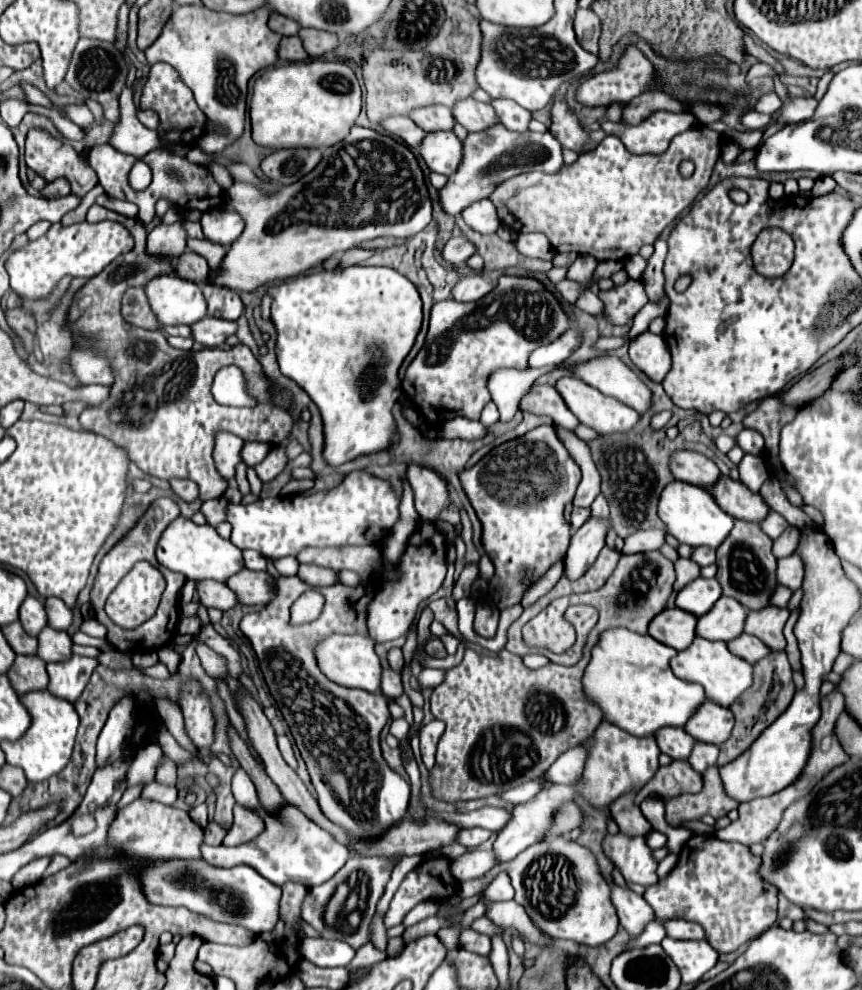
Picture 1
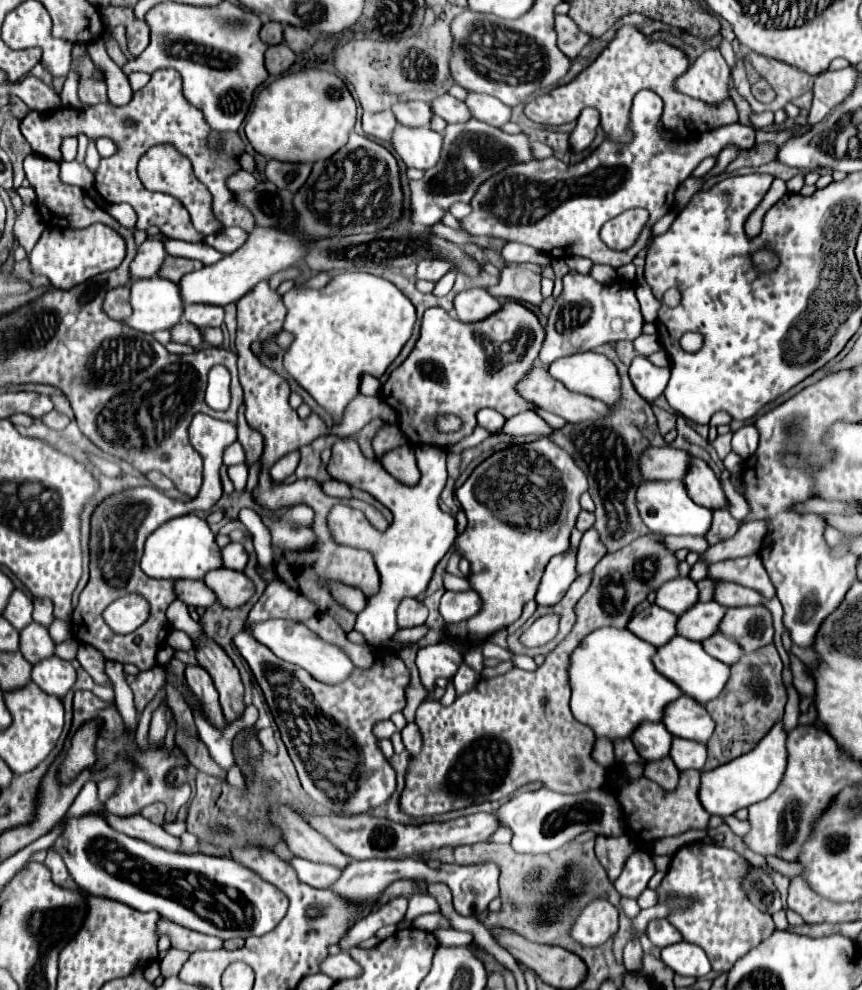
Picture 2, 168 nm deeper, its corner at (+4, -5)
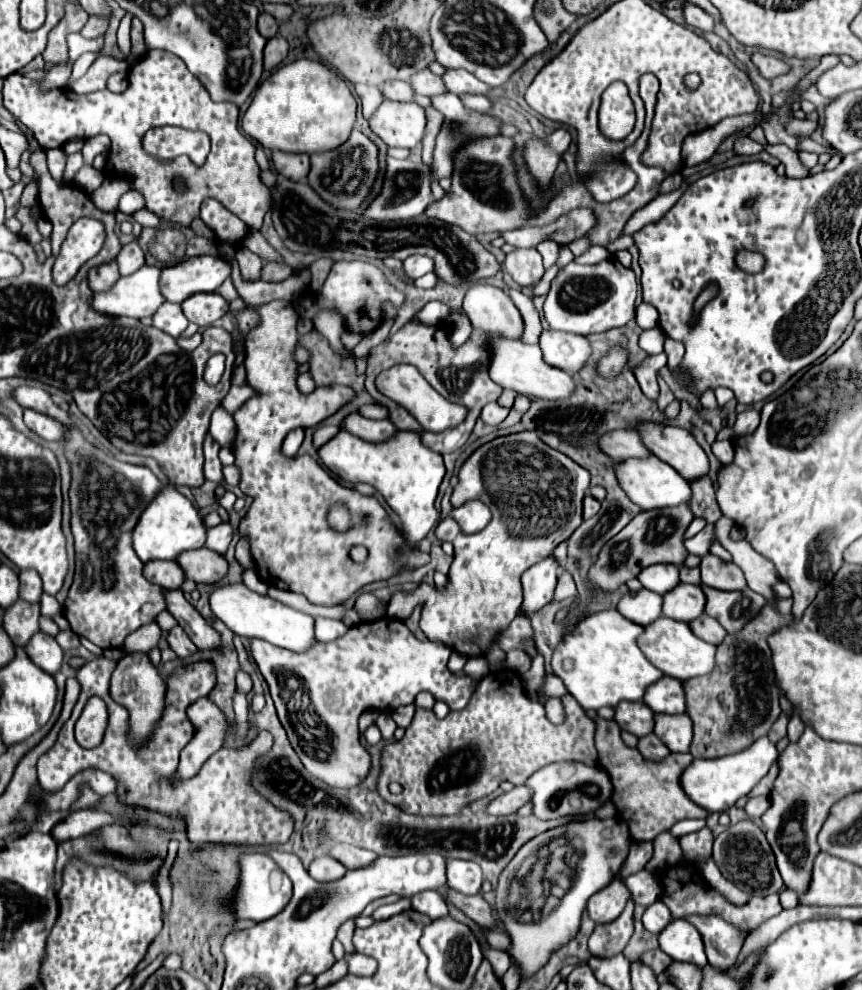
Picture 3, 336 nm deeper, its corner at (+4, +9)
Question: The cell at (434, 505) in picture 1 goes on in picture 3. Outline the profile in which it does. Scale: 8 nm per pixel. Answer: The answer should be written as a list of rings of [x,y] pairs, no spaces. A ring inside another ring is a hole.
[[[352,412],[348,414],[344,420],[342,420],[342,430],[362,438],[362,440],[368,440],[368,442],[382,442],[382,440],[388,440],[396,428],[392,422],[386,422],[386,420],[370,420],[370,418],[364,418],[360,416],[358,412]]]

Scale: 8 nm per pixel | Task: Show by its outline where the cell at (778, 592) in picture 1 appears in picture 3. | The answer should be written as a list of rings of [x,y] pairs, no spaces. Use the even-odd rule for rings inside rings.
[[[706,554],[700,564],[702,570],[702,582],[706,586],[718,588],[718,590],[742,590],[746,588],[744,572],[734,562],[722,562],[720,558]]]

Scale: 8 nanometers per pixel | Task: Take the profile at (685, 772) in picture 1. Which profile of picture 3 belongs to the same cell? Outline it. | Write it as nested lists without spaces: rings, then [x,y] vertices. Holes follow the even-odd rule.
[[[646,734],[644,738],[640,738],[638,740],[638,750],[640,750],[640,754],[644,758],[654,760],[654,762],[658,762],[658,760],[662,760],[662,758],[666,758],[670,754],[670,750],[654,734]]]

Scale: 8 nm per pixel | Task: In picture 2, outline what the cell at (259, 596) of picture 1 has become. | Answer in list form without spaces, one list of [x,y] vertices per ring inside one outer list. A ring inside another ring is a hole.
[[[226,568],[210,572],[210,576],[206,576],[204,582],[210,590],[214,590],[218,602],[230,610],[244,606],[256,592],[252,580],[244,572],[234,572]]]

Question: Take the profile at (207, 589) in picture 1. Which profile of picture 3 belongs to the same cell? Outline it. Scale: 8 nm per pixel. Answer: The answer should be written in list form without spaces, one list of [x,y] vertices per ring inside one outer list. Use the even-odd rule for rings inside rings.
[[[170,560],[170,562],[146,562],[144,564],[144,576],[152,582],[152,584],[158,584],[162,588],[168,588],[168,590],[176,590],[180,588],[180,584],[184,582],[184,574],[182,574],[182,568]]]

